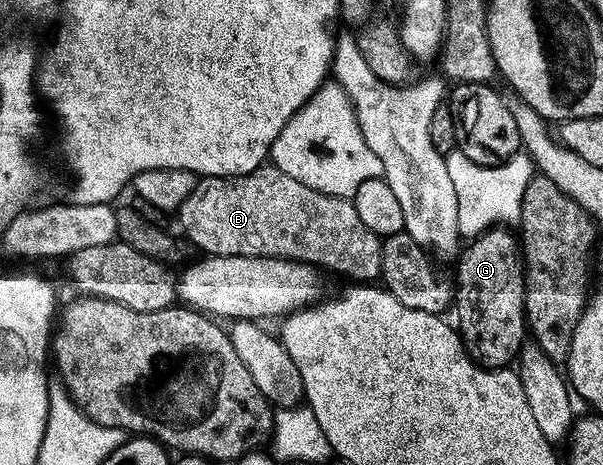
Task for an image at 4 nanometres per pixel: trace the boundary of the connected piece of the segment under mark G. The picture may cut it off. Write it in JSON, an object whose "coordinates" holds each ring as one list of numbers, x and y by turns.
{"coordinates":[[495,225,488,231,482,232,480,235,475,235,469,240,470,243,461,248,460,254,457,256,458,261,458,283,456,279,456,290,454,298,452,300,453,306,458,307,458,323,456,322,456,330,462,340,462,346,466,348,466,352,469,353,470,358,475,360,480,367,487,369,506,369,511,366,519,358,520,352,524,347,522,338,527,338,528,335,528,324,526,321,526,269,524,266,524,260,522,258,522,249,520,246,520,239,517,234,514,235,513,230,507,229,502,225]]}

